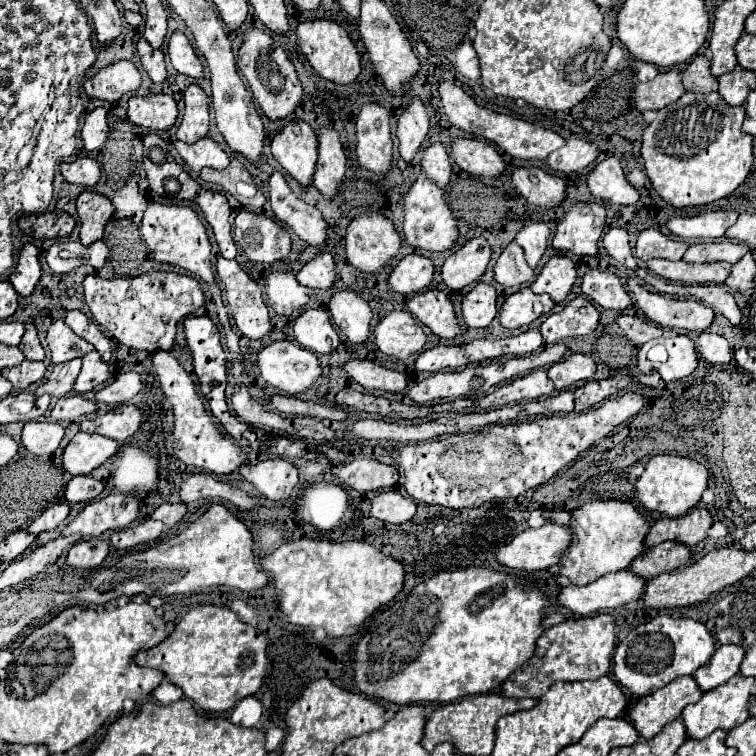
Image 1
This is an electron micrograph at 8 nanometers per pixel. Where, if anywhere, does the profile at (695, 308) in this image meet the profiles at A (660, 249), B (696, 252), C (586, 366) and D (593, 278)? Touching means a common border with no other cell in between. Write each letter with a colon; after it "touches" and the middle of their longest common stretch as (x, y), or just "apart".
A: apart
B: apart
C: apart
D: touches (629, 295)

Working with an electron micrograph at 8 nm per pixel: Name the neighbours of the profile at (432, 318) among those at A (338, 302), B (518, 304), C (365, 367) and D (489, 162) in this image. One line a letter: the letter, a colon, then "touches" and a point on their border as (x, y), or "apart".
A: apart
B: apart
C: apart
D: apart

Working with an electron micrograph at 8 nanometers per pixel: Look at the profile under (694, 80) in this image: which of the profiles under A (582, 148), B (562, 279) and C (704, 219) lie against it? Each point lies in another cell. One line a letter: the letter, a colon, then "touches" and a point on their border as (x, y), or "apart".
A: apart
B: apart
C: apart

